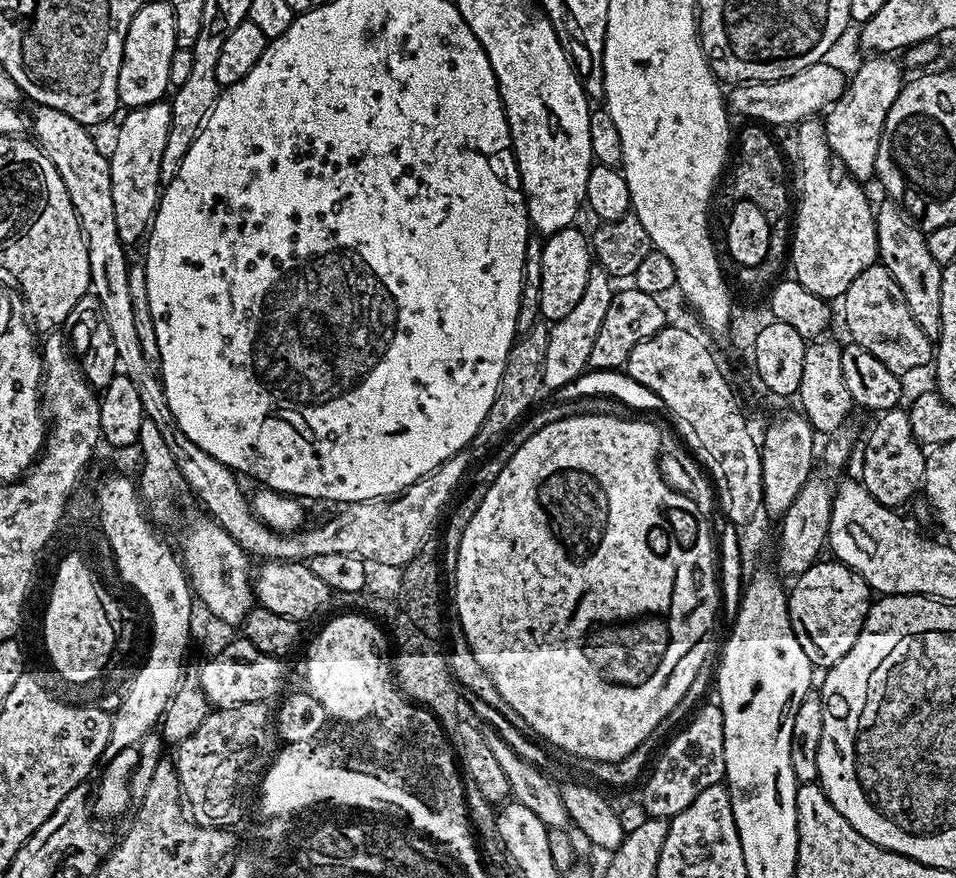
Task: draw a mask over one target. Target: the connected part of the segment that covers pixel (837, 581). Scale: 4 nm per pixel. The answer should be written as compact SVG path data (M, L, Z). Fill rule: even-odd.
M824 558L812 564L810 570L795 577L793 584L796 585L788 592L788 613L794 630L794 638L798 638L798 646L802 646L806 658L810 658L810 662L817 669L833 668L847 654L850 646L858 642L858 634L862 630L865 618L868 617L870 607L869 586L856 571L832 558Z

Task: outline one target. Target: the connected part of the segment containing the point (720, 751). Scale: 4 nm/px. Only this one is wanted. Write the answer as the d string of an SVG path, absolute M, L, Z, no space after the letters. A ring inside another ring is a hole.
M701 703L691 713L687 723L663 745L662 751L664 750L664 753L660 752L655 757L650 771L643 781L645 784L642 803L653 820L671 821L672 817L682 814L682 810L686 810L686 806L690 806L690 802L694 802L694 798L698 798L698 794L702 790L724 780L724 719L722 710L719 703L706 703Z

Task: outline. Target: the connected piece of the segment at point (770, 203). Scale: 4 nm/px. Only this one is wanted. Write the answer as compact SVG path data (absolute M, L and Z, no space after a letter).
M752 122L740 132L740 141L734 144L734 160L736 156L736 177L733 178L732 184L736 187L736 196L741 200L749 200L754 202L754 206L758 206L758 210L762 210L768 215L769 221L777 222L784 215L790 212L790 172L784 169L786 157L780 151L779 145L773 140L773 133L767 127L761 126L759 123Z

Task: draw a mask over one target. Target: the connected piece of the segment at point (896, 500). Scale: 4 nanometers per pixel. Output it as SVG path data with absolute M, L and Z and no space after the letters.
M903 407L881 412L875 420L876 425L869 430L864 453L860 456L858 479L882 506L900 510L915 492L919 493L924 487L926 452L914 438L907 411Z

